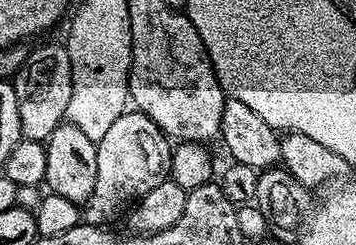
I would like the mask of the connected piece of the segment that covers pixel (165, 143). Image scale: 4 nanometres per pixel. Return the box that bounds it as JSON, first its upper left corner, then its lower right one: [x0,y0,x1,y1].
[81,110,172,226]

